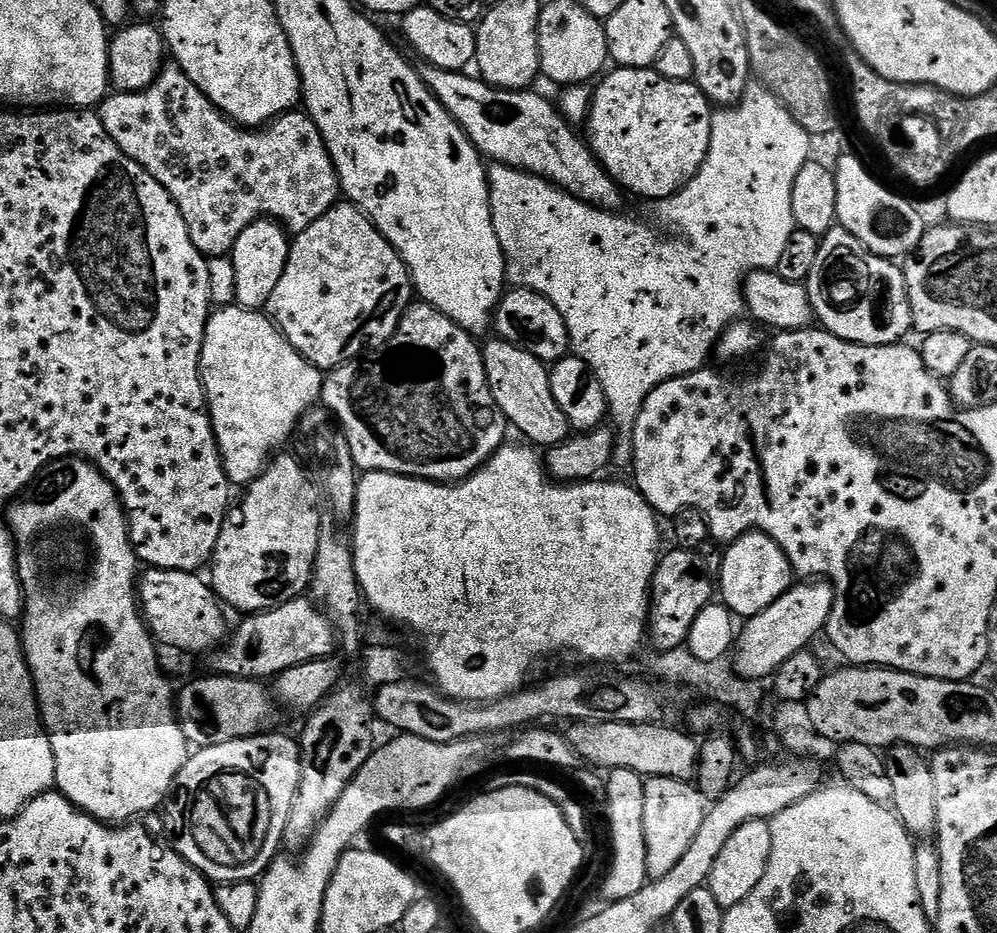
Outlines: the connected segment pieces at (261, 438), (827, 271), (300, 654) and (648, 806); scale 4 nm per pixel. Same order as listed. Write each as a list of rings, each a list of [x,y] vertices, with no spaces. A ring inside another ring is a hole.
[[[224,306],[209,315],[208,325],[204,331],[202,354],[200,355],[200,377],[204,383],[206,411],[208,417],[212,419],[212,429],[216,435],[216,444],[220,447],[220,457],[228,475],[229,485],[232,486],[236,486],[236,484],[247,486],[264,471],[273,453],[280,450],[275,450],[275,448],[282,447],[291,438],[292,431],[293,434],[297,431],[300,419],[306,414],[308,408],[311,408],[320,400],[320,391],[324,385],[324,376],[322,375],[321,369],[316,368],[302,354],[298,354],[298,350],[294,350],[294,346],[290,346],[290,342],[285,338],[284,333],[268,319],[263,311],[239,306]]]
[[[833,226],[823,235],[818,250],[818,262],[814,262],[814,270],[806,282],[806,287],[816,311],[819,327],[846,342],[886,346],[901,343],[905,339],[904,335],[913,331],[912,307],[904,281],[903,267],[889,257],[875,256],[865,244],[854,238],[854,234],[842,227]]]
[[[301,598],[291,600],[282,606],[270,609],[269,612],[248,614],[236,629],[231,629],[230,635],[219,648],[215,649],[207,657],[208,664],[213,673],[218,676],[233,676],[239,680],[267,681],[275,678],[280,673],[290,670],[290,666],[302,666],[302,662],[321,660],[324,656],[333,655],[338,648],[338,632],[331,620],[324,615],[323,611],[311,599]]]
[[[649,776],[644,781],[643,827],[646,840],[646,866],[653,881],[670,874],[694,842],[706,811],[706,798],[695,783],[674,778]]]

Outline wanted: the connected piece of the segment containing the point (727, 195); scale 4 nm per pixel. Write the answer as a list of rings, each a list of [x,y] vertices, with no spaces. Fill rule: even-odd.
[[[750,86],[744,91],[744,97],[737,104],[721,107],[712,113],[712,133],[708,156],[702,162],[698,174],[690,178],[685,188],[666,197],[655,205],[656,220],[660,224],[668,224],[668,228],[676,236],[663,236],[652,224],[644,220],[635,220],[632,216],[624,216],[620,212],[603,212],[601,208],[590,206],[568,192],[563,192],[557,184],[535,176],[532,172],[523,172],[520,168],[511,168],[505,164],[493,163],[487,169],[488,193],[492,203],[492,225],[498,234],[500,248],[504,251],[504,271],[509,285],[518,288],[529,288],[554,302],[558,306],[558,314],[566,322],[566,330],[570,334],[571,351],[582,362],[586,362],[594,370],[598,382],[602,382],[602,390],[606,394],[606,402],[610,420],[616,423],[616,445],[612,451],[612,464],[627,469],[632,463],[632,431],[636,425],[638,414],[646,402],[646,398],[662,382],[672,380],[676,376],[685,376],[696,372],[709,363],[708,355],[714,352],[714,345],[723,336],[724,331],[745,315],[744,279],[758,270],[775,269],[786,250],[786,242],[790,242],[790,234],[797,229],[795,214],[792,209],[791,196],[795,178],[802,170],[804,163],[813,155],[813,137],[794,119],[790,110],[775,94],[763,86]]]

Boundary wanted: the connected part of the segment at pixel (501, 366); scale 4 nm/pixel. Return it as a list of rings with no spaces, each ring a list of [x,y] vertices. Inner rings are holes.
[[[492,338],[488,345],[485,343],[482,351],[490,394],[494,394],[494,402],[498,410],[502,410],[505,421],[511,427],[513,424],[529,440],[525,440],[529,445],[540,450],[547,450],[569,439],[568,419],[562,410],[558,410],[554,390],[550,390],[549,365],[530,354],[530,350],[499,338]]]

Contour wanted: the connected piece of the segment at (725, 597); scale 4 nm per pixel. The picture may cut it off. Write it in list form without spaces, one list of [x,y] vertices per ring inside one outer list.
[[[748,532],[723,549],[724,561],[718,573],[718,596],[736,618],[757,616],[793,587],[794,573],[786,554],[765,532]]]

